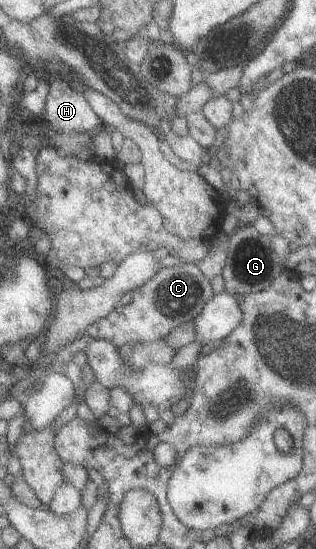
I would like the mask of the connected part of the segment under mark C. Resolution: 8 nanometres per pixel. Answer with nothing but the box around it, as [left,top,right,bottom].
[86,263,213,349]

